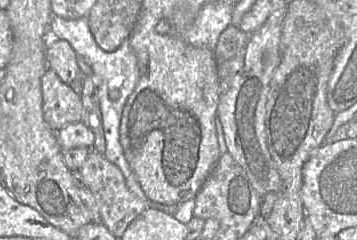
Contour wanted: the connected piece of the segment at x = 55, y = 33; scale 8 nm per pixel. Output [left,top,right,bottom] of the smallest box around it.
[50,16,195,224]

